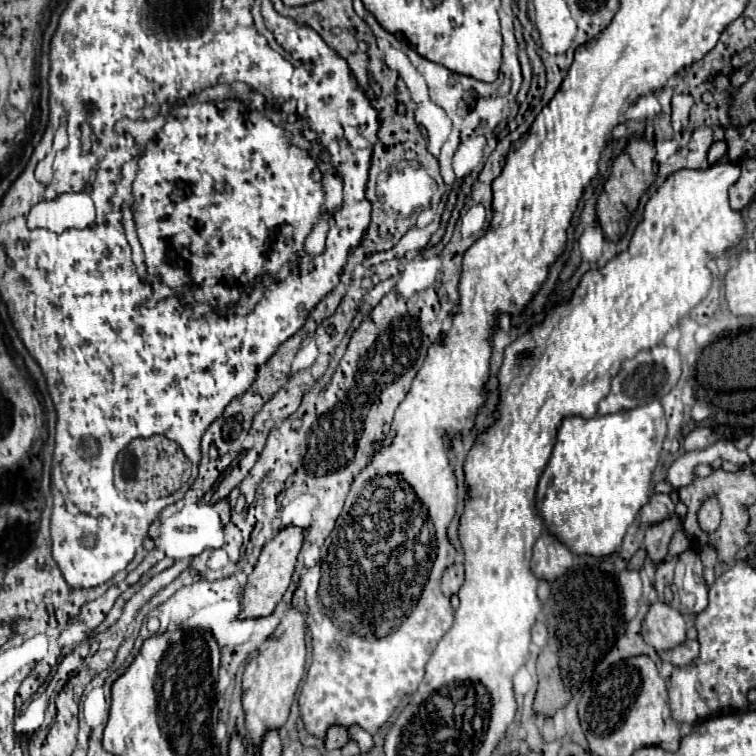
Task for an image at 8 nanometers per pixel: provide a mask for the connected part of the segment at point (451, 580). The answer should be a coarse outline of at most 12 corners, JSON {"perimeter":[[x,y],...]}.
{"perimeter":[[458,559],[442,575],[442,593],[458,593],[464,583],[464,567]]}

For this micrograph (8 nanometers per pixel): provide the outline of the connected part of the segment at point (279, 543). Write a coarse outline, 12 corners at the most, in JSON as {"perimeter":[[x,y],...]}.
{"perimeter":[[282,529],[248,575],[238,619],[274,611],[304,531]]}

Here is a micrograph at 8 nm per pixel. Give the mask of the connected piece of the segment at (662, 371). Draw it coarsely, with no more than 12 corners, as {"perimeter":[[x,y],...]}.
{"perimeter":[[658,345],[622,363],[598,413],[660,399],[680,377],[676,349]]}

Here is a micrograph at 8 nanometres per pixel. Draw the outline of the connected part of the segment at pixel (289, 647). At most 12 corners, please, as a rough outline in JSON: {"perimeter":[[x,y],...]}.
{"perimeter":[[290,605],[244,669],[254,745],[286,723],[306,665],[306,617]]}

